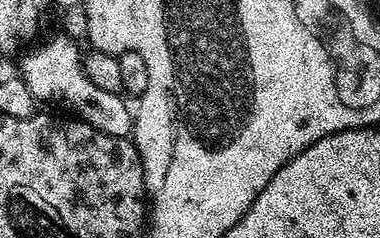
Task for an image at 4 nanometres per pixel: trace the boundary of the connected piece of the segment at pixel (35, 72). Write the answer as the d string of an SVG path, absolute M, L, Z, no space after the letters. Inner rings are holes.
M54 35L43 47L38 47L35 51L27 50L26 56L22 59L22 71L20 77L32 89L35 100L62 99L66 103L94 103L94 107L102 115L110 118L109 126L129 128L132 123L131 108L126 108L126 103L121 98L121 94L105 91L92 81L88 81L86 70L82 67L83 56L78 55L78 47L66 35Z

